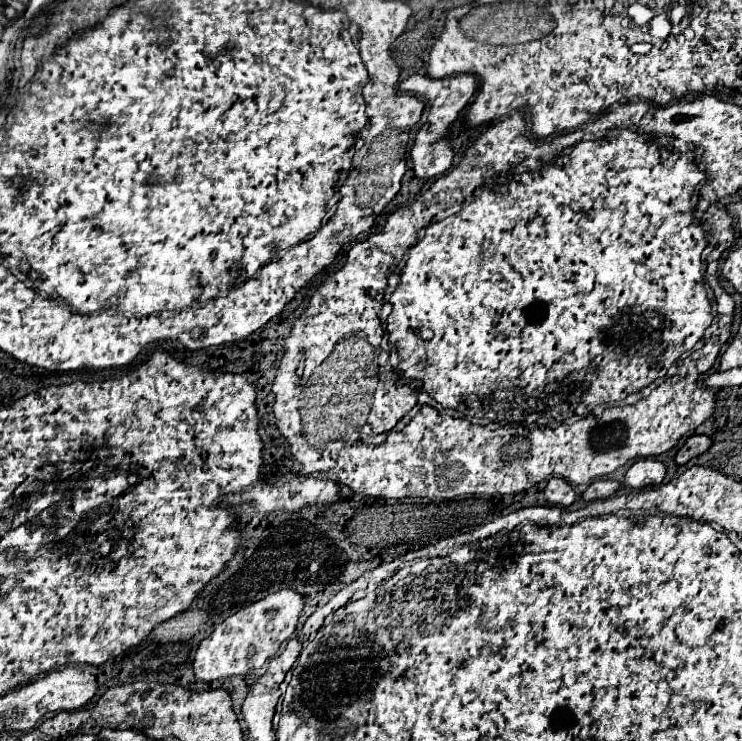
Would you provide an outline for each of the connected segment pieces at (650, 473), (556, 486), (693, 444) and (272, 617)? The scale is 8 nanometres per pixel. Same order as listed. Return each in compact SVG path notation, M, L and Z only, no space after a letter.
M638 460L630 466L630 470L626 472L624 480L628 486L632 488L646 488L646 486L654 486L660 484L666 476L666 466L658 460Z
M550 478L544 494L546 494L546 500L548 500L550 504L560 506L560 508L568 508L568 506L572 506L574 500L576 500L574 488L572 488L566 480L562 480L562 478Z
M690 436L686 440L686 444L680 448L680 452L676 454L676 462L678 464L686 464L688 460L704 454L710 446L712 446L712 438L710 436Z
M278 590L252 606L246 606L226 618L208 638L204 638L196 650L194 674L200 682L210 682L218 678L228 678L234 674L248 674L250 670L262 668L268 658L272 658L280 644L290 640L298 628L300 614L304 610L302 594L296 590Z

